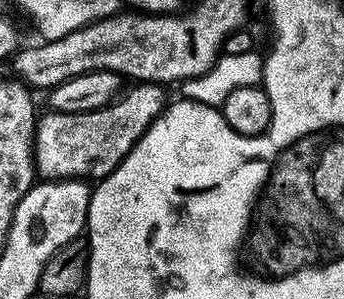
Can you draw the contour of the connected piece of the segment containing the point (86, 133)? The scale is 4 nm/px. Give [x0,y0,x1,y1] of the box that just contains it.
[43,82,166,181]

